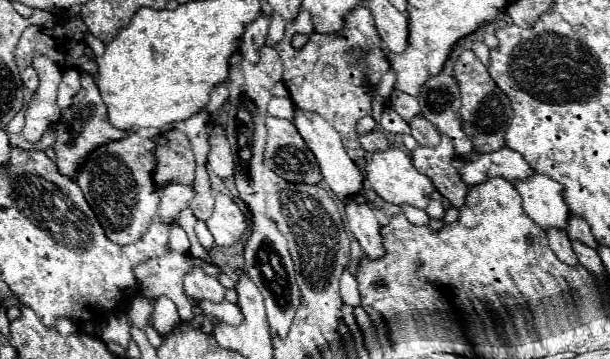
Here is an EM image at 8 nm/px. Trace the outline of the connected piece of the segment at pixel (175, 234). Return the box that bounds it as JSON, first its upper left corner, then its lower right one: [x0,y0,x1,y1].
[168,225,190,253]

